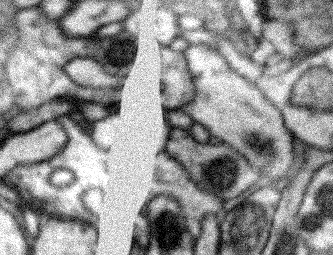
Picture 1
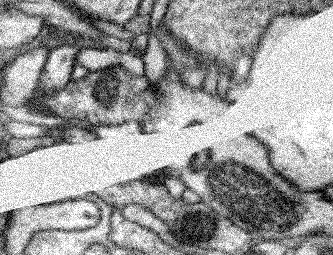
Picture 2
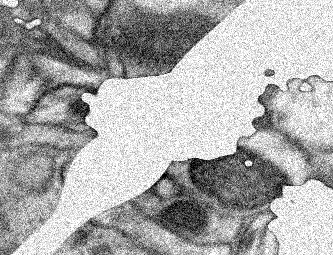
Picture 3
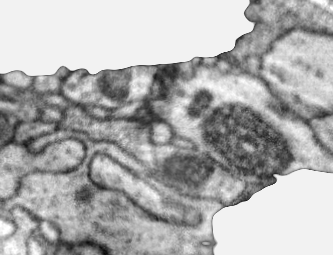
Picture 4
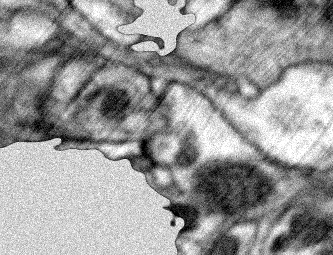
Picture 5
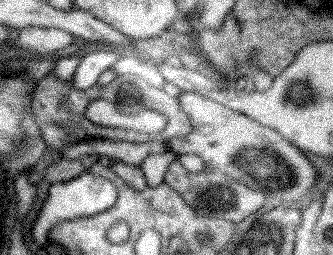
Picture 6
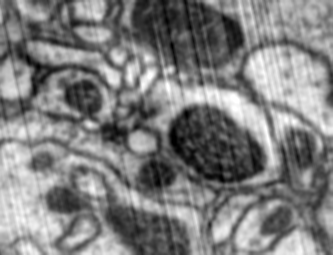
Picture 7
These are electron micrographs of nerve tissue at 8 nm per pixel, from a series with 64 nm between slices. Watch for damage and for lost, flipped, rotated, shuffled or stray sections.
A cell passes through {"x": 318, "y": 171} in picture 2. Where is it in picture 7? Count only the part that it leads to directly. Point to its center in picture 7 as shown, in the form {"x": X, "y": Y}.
{"x": 282, "y": 74}

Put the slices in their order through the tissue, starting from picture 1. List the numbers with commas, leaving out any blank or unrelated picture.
1, 6, 5, 2, 4, 3, 7

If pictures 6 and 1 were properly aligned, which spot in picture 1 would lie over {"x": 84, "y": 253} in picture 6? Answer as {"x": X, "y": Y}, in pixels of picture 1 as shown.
{"x": 31, "y": 200}

